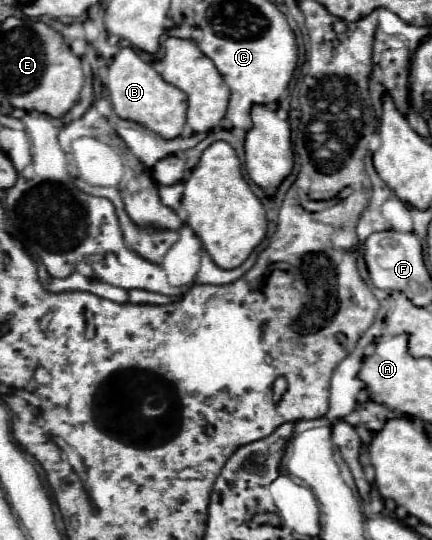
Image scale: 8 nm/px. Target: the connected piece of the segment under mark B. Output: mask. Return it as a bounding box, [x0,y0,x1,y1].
[106,48,186,140]

